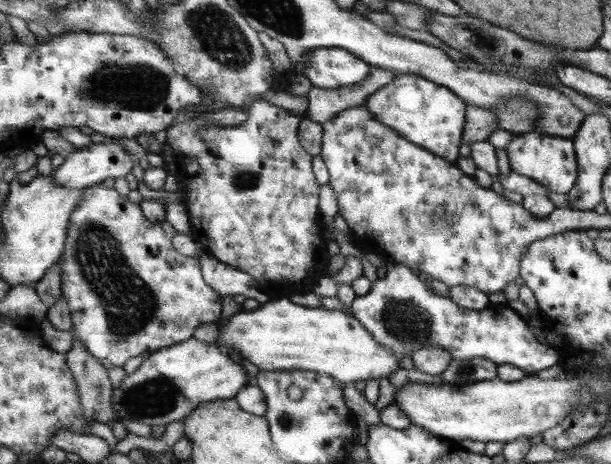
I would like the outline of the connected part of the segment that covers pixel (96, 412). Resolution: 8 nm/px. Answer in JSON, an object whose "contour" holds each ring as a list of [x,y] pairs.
{"contour":[[[71,330],[72,345],[66,352],[67,368],[77,384],[78,403],[86,420],[106,424],[115,422],[110,407],[111,386],[106,368],[82,347]]]}

